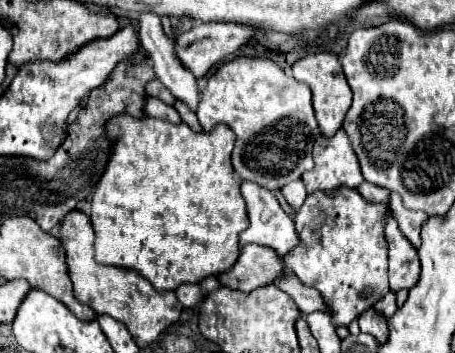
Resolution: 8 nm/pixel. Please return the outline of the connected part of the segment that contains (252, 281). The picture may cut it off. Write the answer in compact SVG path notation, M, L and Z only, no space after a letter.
M244 245L238 261L230 271L220 273L218 281L230 289L252 291L256 287L272 283L282 275L282 271L284 267L278 261L274 249L266 249L262 245Z

